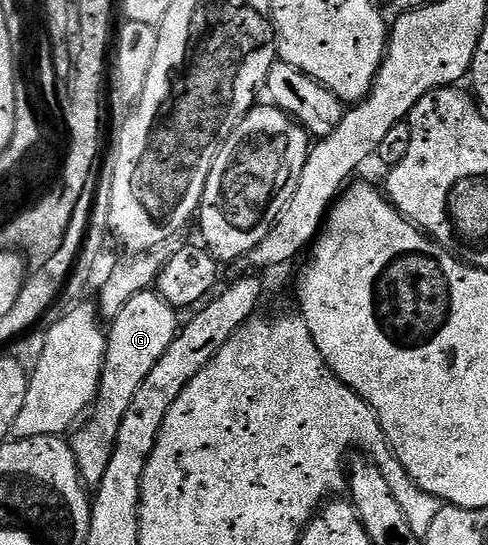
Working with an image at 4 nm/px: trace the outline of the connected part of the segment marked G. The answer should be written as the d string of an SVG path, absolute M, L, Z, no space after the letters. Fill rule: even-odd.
M155 289L138 292L138 296L132 297L126 303L126 308L122 308L122 312L111 319L106 330L108 347L96 400L92 403L90 413L79 423L70 438L80 474L89 487L99 486L102 476L106 476L112 447L118 440L118 424L122 424L122 416L126 416L126 408L130 408L130 400L134 400L142 380L150 376L154 364L158 364L166 348L174 344L174 336L181 325L181 315Z

